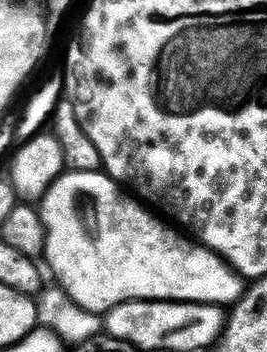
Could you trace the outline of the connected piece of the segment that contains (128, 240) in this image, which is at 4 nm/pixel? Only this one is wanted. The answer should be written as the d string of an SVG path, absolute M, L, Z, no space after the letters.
M66 171L62 176L66 181L57 177L40 202L42 225L45 229L44 260L50 264L50 269L58 280L55 282L80 307L105 315L129 301L188 301L192 305L230 307L242 298L243 278L218 254L201 243L195 243L181 232L173 233L165 220L157 221L153 217L155 214L141 200L131 196L105 171Z

